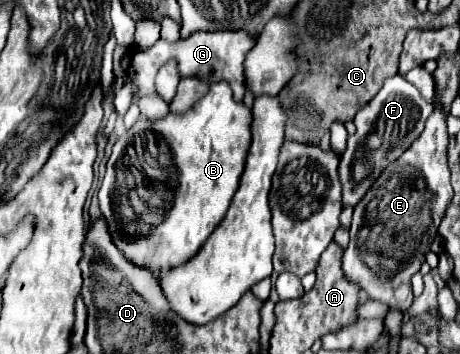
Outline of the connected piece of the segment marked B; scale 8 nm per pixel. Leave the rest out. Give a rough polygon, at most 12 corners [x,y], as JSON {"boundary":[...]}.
{"boundary":[[226,82],[122,134],[98,192],[156,278],[224,218],[252,112]]}

